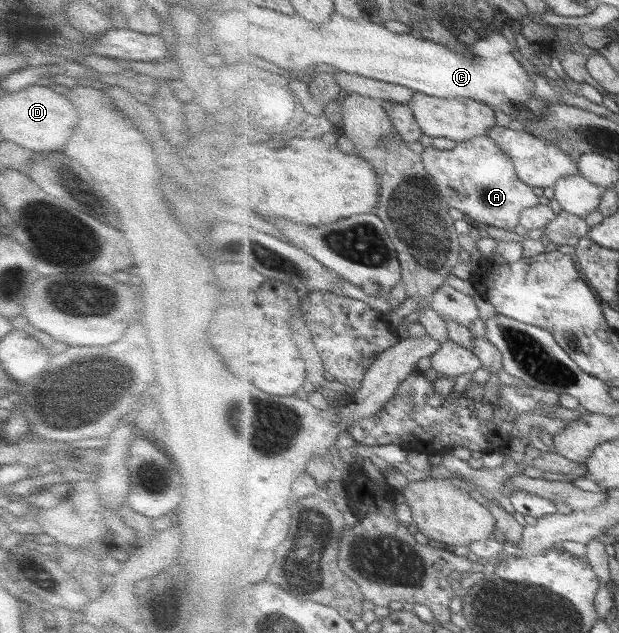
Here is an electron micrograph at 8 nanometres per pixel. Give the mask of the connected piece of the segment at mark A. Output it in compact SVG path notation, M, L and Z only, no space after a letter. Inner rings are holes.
M491 136L458 142L453 150L428 146L422 157L429 176L438 182L451 207L477 222L512 232L521 225L524 210L540 205L536 189L520 179L512 157Z

